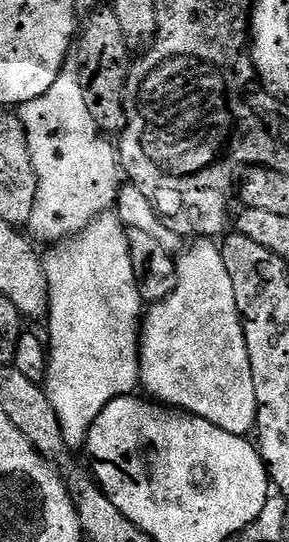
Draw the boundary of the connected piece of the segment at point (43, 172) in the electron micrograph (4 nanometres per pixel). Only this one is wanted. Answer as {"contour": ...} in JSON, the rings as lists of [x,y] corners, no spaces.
{"contour":[[[75,59],[65,62],[58,78],[54,78],[54,86],[42,98],[19,105],[18,115],[38,182],[34,210],[26,225],[27,235],[40,246],[71,240],[99,216],[115,209],[116,196],[122,187],[117,145],[108,141],[111,139],[96,124],[90,110],[86,110]]]}

